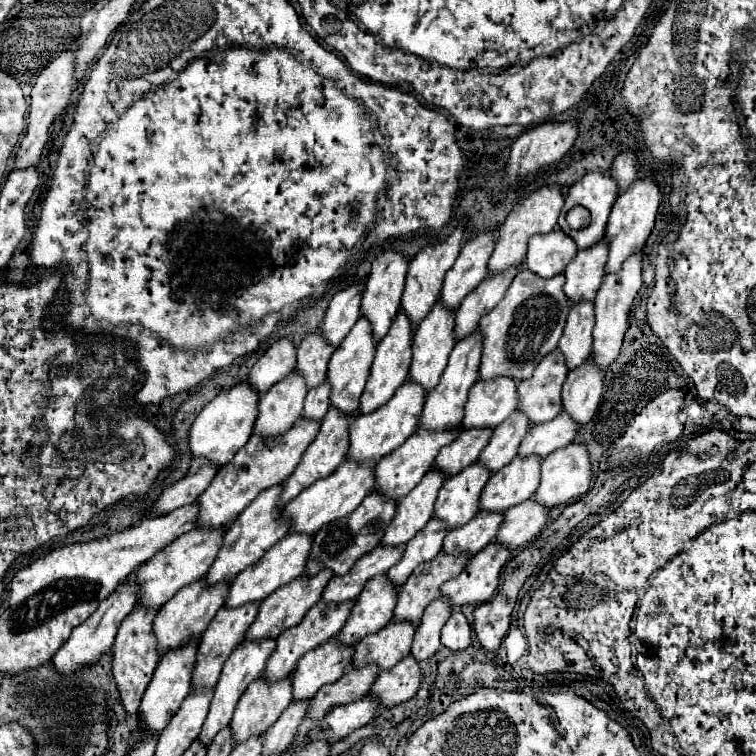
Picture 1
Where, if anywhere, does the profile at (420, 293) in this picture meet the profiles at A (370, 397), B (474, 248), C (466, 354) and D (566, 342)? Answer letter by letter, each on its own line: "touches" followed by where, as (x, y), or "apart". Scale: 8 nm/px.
A: touches (408, 319)
B: touches (448, 270)
C: apart
D: apart

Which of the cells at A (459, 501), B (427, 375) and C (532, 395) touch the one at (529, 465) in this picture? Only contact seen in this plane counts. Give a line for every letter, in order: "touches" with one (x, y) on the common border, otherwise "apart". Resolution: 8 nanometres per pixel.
A: touches (482, 491)
B: apart
C: apart

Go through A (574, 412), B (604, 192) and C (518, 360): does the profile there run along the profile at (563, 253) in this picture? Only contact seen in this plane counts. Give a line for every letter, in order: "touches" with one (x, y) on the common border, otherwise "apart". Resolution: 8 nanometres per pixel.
A: apart
B: touches (569, 237)
C: touches (538, 274)

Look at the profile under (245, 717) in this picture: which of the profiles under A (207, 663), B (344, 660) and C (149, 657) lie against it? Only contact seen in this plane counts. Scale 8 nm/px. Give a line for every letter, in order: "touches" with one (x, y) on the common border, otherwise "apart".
A: apart
B: touches (291, 689)
C: apart

